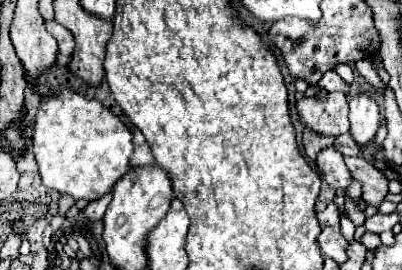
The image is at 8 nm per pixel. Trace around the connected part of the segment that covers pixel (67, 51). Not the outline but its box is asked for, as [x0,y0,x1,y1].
[45,21,75,57]

